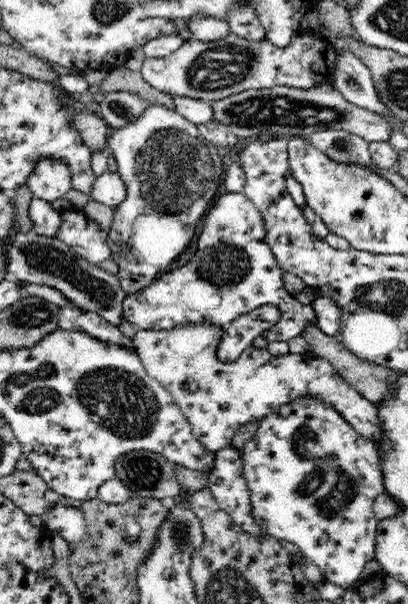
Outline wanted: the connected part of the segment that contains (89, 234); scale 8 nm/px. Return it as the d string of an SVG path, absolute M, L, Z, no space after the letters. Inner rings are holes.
M78 206L61 210L56 236L89 261L89 264L97 265L111 259L107 233Z

